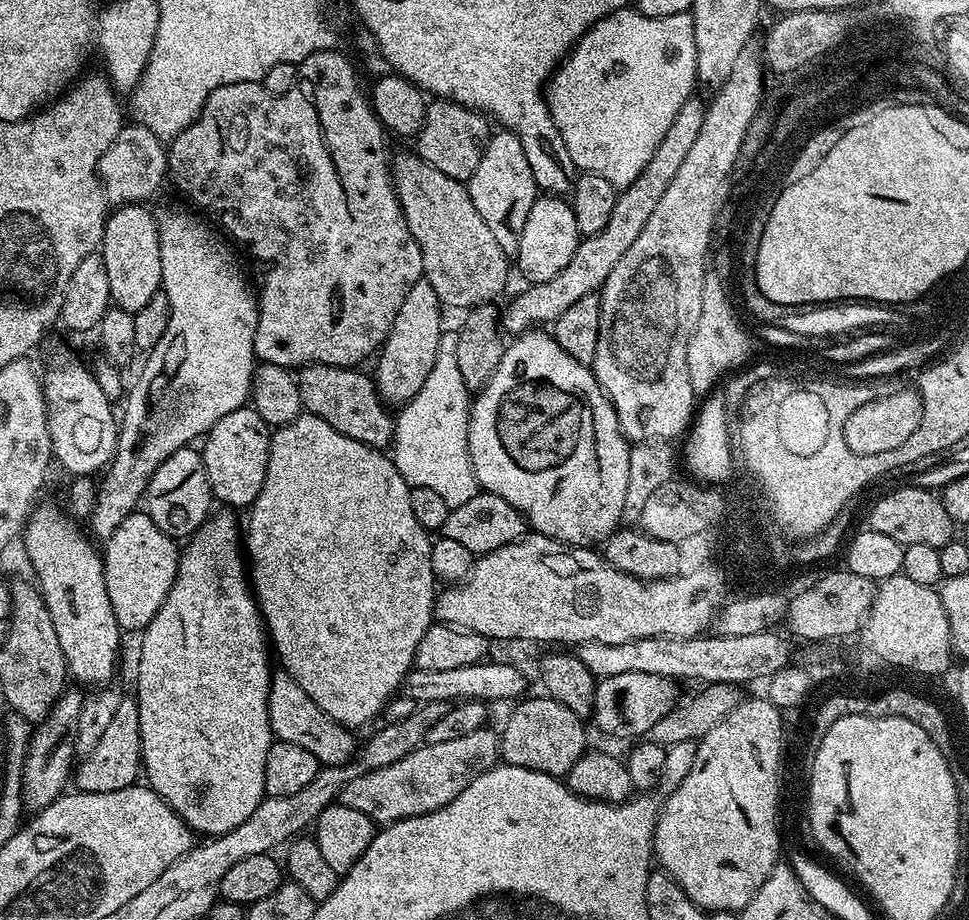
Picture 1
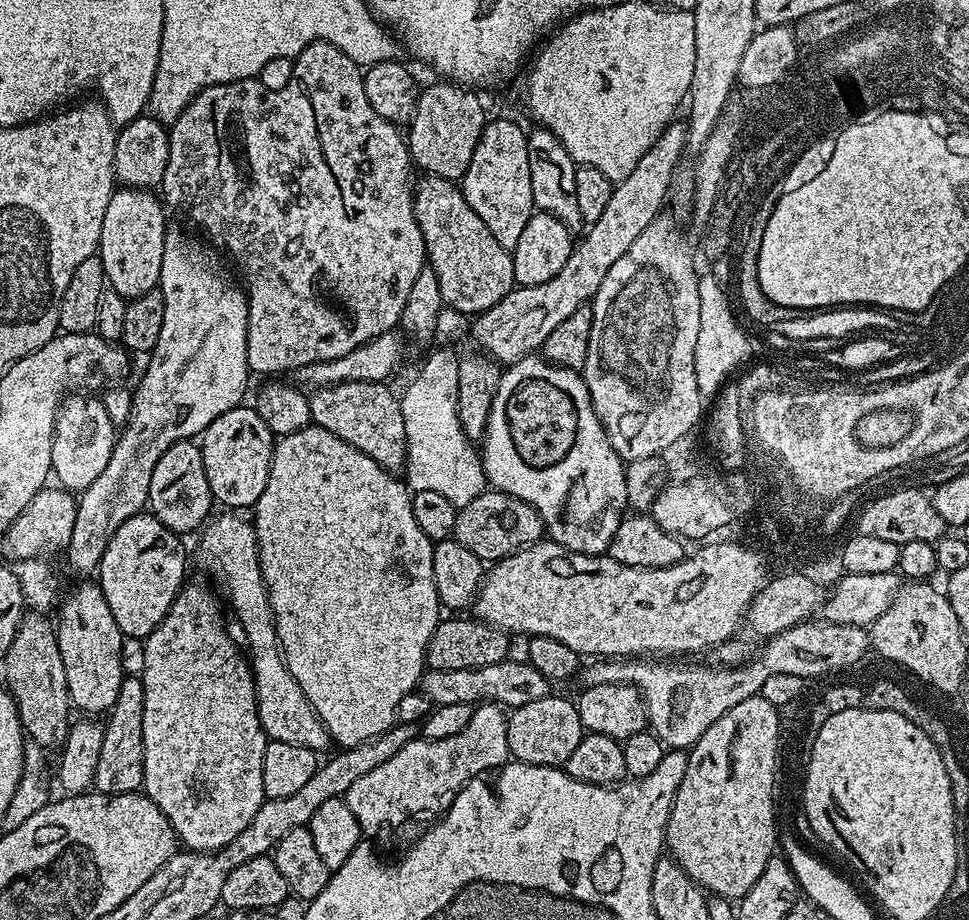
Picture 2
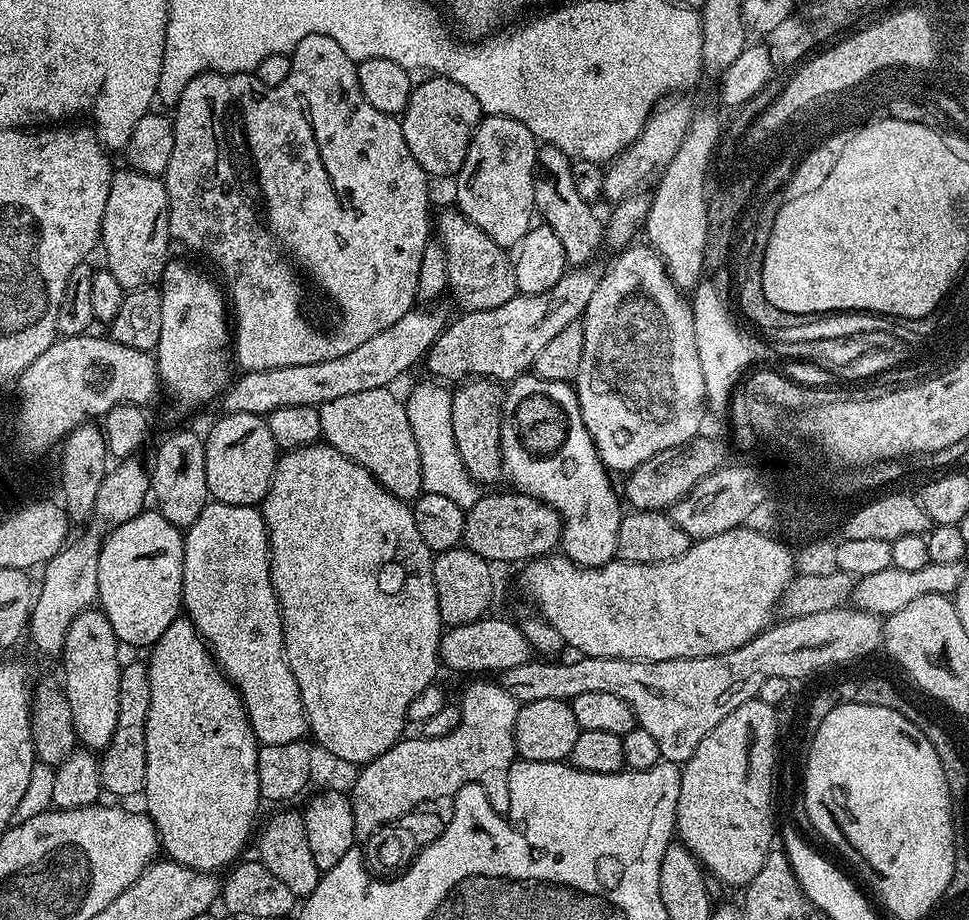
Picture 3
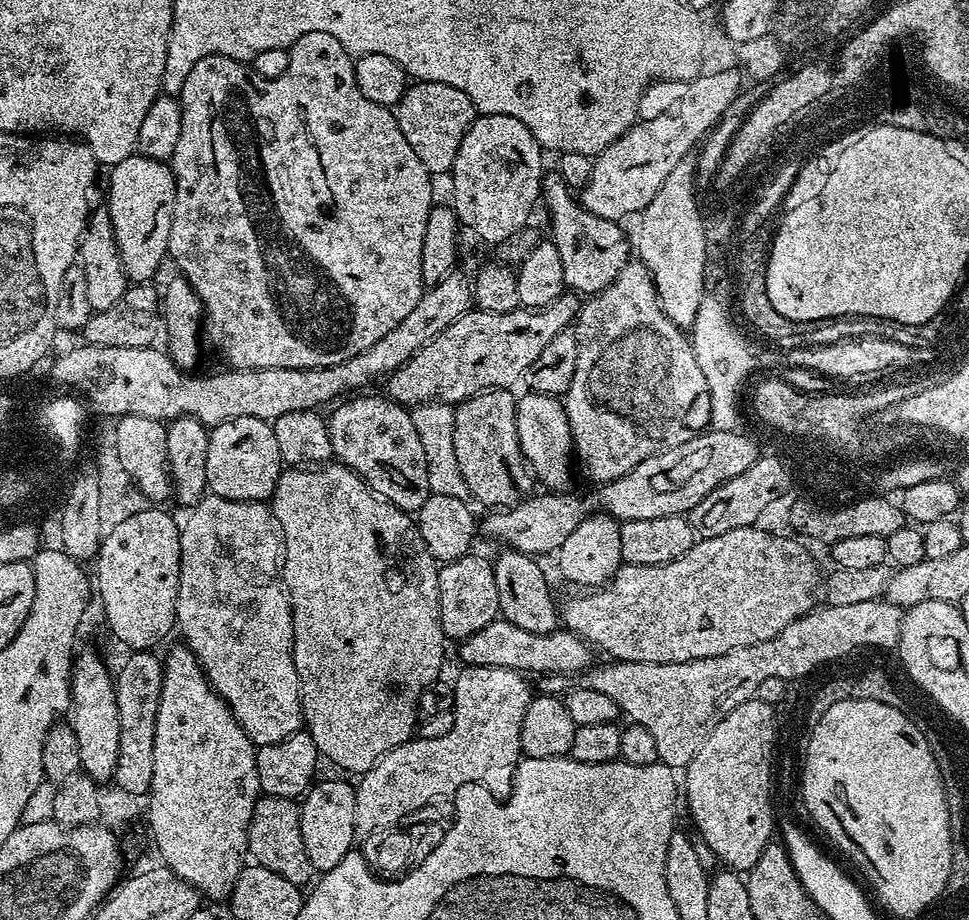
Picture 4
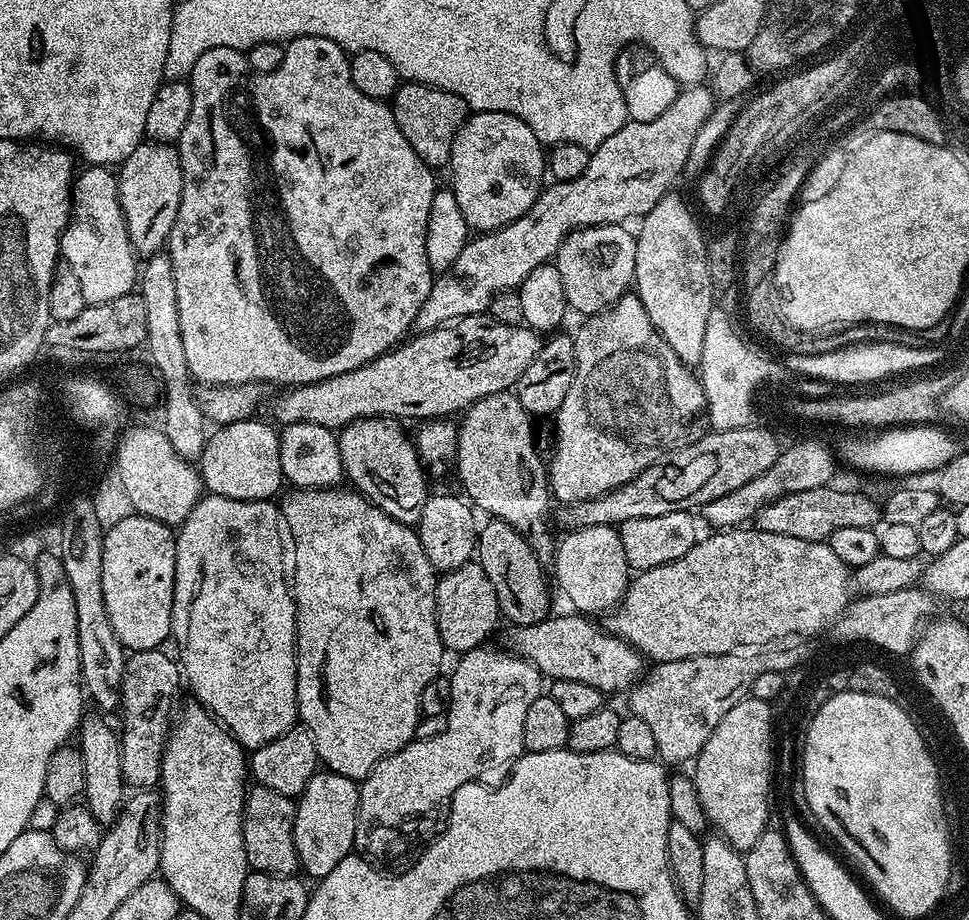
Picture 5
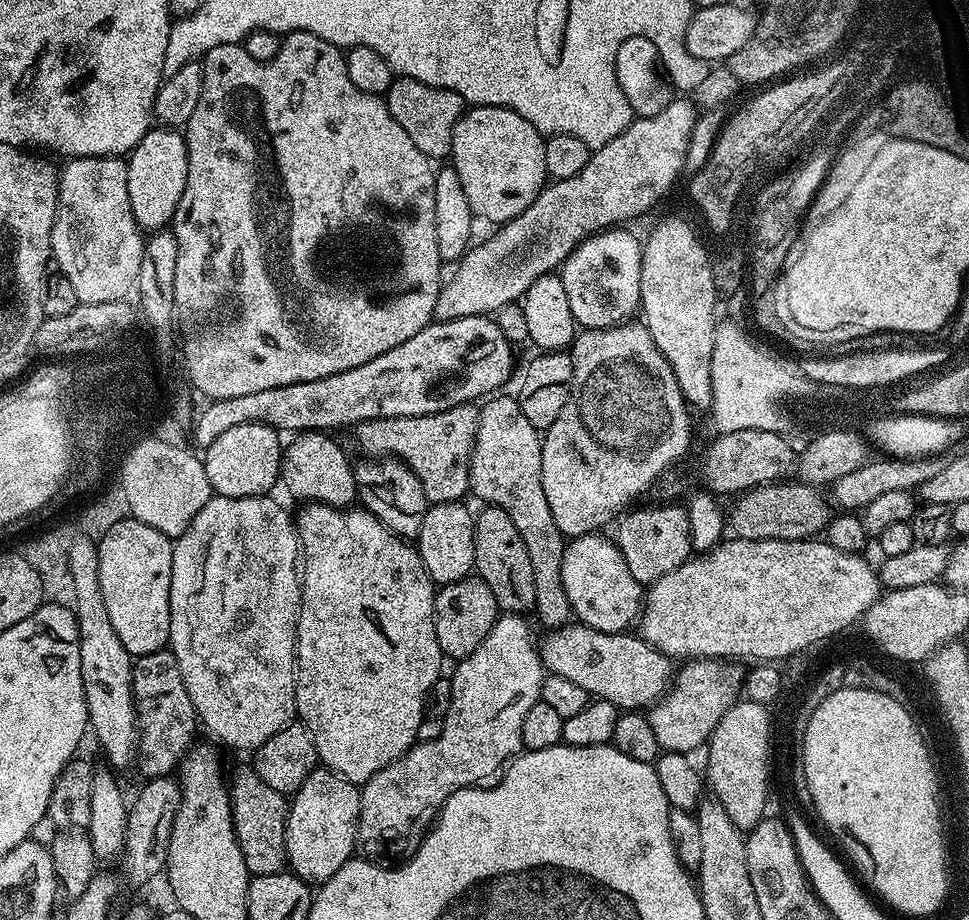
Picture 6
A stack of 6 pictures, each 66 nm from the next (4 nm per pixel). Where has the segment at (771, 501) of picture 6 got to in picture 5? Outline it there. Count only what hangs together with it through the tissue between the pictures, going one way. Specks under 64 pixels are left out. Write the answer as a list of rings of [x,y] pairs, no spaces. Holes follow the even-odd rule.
[[[825,486],[814,490],[791,492],[767,504],[754,517],[754,524],[761,532],[786,534],[790,538],[827,542],[834,530],[849,526],[876,528],[882,520],[882,508],[860,492],[843,492],[837,486]]]

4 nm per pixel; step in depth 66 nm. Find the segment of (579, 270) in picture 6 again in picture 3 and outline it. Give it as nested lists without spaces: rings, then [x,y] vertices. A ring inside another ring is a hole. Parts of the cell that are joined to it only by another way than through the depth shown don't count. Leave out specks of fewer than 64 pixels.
[[[553,144],[543,145],[538,152],[538,164],[541,169],[552,175],[552,180],[537,179],[534,186],[534,202],[539,219],[558,234],[562,241],[562,250],[566,250],[569,265],[589,265],[598,244],[603,243],[604,224],[596,217],[596,212],[589,201],[578,198],[578,189],[574,187],[574,174],[572,173],[572,160],[562,150]]]

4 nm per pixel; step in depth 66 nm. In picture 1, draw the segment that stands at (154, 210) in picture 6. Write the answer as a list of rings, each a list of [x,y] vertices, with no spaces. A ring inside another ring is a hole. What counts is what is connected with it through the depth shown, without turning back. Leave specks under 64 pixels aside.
[[[144,204],[117,207],[104,222],[102,251],[106,274],[110,278],[112,304],[130,313],[142,310],[142,306],[162,288],[162,254],[153,209]]]

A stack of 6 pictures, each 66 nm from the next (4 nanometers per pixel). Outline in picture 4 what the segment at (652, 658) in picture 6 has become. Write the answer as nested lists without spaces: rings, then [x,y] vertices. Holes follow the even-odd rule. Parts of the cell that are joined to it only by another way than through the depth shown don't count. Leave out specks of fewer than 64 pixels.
[[[498,618],[490,622],[490,626],[482,626],[470,638],[459,641],[460,664],[473,668],[474,666],[494,666],[495,668],[513,668],[516,672],[525,674],[579,674],[593,663],[593,649],[580,636],[567,630],[557,630],[546,634],[534,634],[530,630],[522,630],[509,620]]]

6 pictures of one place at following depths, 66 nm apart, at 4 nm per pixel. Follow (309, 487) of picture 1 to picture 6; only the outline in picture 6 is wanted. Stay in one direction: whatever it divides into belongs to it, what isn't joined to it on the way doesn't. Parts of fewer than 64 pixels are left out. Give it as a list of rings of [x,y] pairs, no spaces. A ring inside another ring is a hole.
[[[305,503],[304,508],[299,513],[295,513],[296,532],[300,536],[300,554],[302,557],[302,599],[300,602],[300,617],[296,619],[296,715],[299,723],[304,724],[314,738],[314,746],[316,747],[316,755],[319,763],[330,769],[332,772],[338,773],[342,778],[346,778],[351,784],[363,786],[367,780],[374,774],[378,774],[378,770],[382,770],[386,766],[390,766],[390,762],[394,762],[400,756],[404,755],[413,744],[417,743],[416,735],[418,734],[418,726],[426,718],[426,701],[430,686],[434,686],[436,680],[441,679],[442,672],[440,667],[446,664],[446,657],[441,652],[438,646],[438,634],[434,630],[434,614],[436,613],[436,594],[438,591],[437,585],[430,578],[430,574],[426,570],[426,566],[422,562],[419,551],[415,547],[412,548],[407,539],[403,536],[396,536],[388,529],[381,520],[372,512],[365,510],[360,506],[349,506],[345,509],[331,508],[329,504],[313,504]]]

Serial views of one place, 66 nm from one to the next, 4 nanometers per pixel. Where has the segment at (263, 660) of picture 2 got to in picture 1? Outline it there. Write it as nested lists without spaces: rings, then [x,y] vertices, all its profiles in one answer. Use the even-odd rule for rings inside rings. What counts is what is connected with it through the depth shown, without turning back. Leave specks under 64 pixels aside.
[[[273,671],[272,681],[268,687],[268,717],[272,727],[272,735],[276,740],[285,740],[294,746],[302,746],[302,750],[310,750],[321,765],[346,764],[358,747],[353,733],[343,728],[337,720],[327,716],[317,704],[294,682],[289,672]]]

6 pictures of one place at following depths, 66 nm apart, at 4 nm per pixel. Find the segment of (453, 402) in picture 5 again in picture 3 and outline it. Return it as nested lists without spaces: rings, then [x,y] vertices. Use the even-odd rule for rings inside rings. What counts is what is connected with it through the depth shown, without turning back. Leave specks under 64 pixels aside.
[[[576,266],[565,271],[562,278],[550,290],[542,294],[526,296],[518,294],[510,298],[503,306],[498,306],[494,310],[482,310],[481,312],[464,312],[460,317],[453,319],[448,327],[444,329],[442,335],[432,344],[432,349],[428,351],[426,365],[433,372],[435,379],[440,382],[464,382],[469,378],[483,378],[497,382],[511,382],[517,376],[523,376],[531,369],[532,364],[542,354],[542,350],[550,342],[550,338],[555,338],[565,326],[570,326],[570,322],[580,320],[584,315],[586,306],[590,306],[590,298],[596,289],[597,273],[591,272],[588,266]]]

